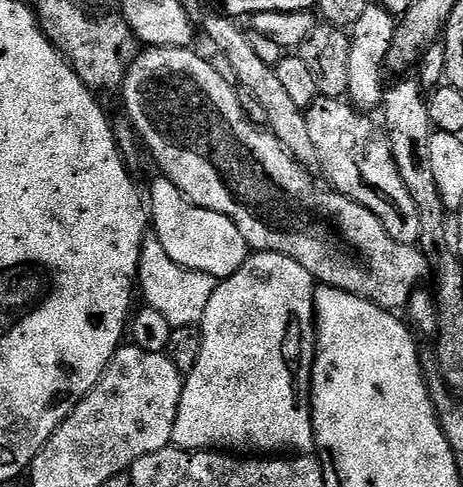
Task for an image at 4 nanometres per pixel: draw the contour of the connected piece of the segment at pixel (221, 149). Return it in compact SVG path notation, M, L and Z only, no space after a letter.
M146 47L139 52L138 59L134 62L133 67L126 71L124 94L126 93L127 99L130 100L131 111L138 113L136 132L143 146L149 152L150 149L154 152L154 161L162 168L160 170L161 176L167 177L185 195L187 201L190 201L192 204L199 205L201 209L216 211L220 215L228 215L228 219L232 219L232 223L236 223L240 235L244 235L244 239L250 245L251 250L264 253L282 253L286 257L296 259L296 263L300 263L314 276L315 282L331 285L349 293L355 293L358 297L366 297L382 309L391 311L405 310L409 300L412 299L413 293L418 291L423 284L421 281L425 277L427 280L431 276L430 262L423 255L421 248L396 243L396 239L392 239L392 235L388 235L388 231L382 226L381 219L376 215L372 215L372 211L368 211L363 205L356 203L350 197L344 196L343 193L331 191L325 184L322 184L323 186L317 185L310 178L311 170L299 165L294 160L294 156L274 138L269 128L259 127L250 121L245 113L243 98L241 96L238 97L239 90L229 80L226 82L222 78L222 73L216 66L209 65L200 54L194 52L193 48L160 47L156 49Z

